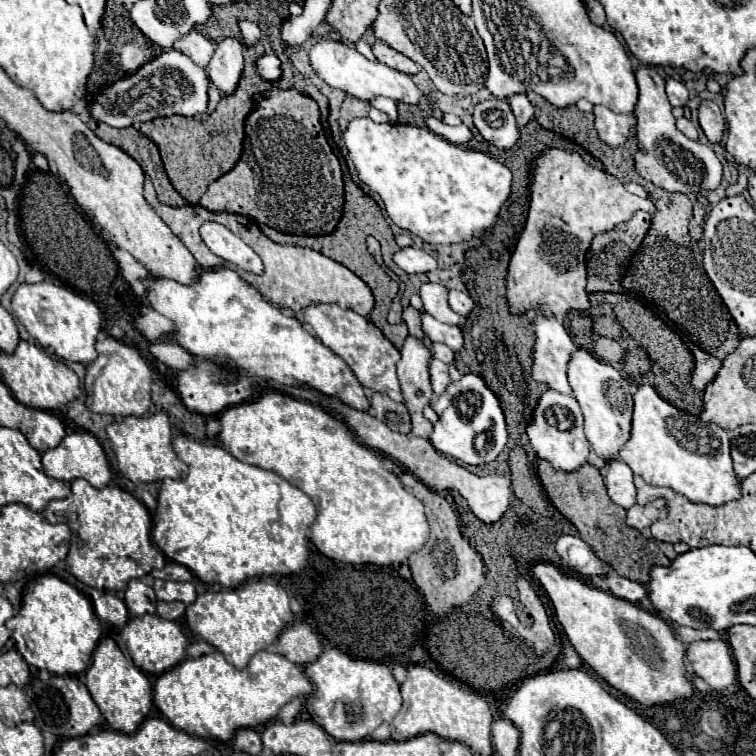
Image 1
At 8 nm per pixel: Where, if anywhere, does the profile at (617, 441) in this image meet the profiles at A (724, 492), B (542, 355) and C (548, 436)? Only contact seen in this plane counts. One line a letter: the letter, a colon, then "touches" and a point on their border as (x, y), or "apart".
A: touches (631, 422)
B: touches (567, 372)
C: touches (583, 420)

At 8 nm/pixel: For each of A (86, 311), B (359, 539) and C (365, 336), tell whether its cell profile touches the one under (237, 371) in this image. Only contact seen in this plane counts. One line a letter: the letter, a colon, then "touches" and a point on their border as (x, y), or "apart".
A: apart
B: touches (239, 404)
C: touches (344, 360)

